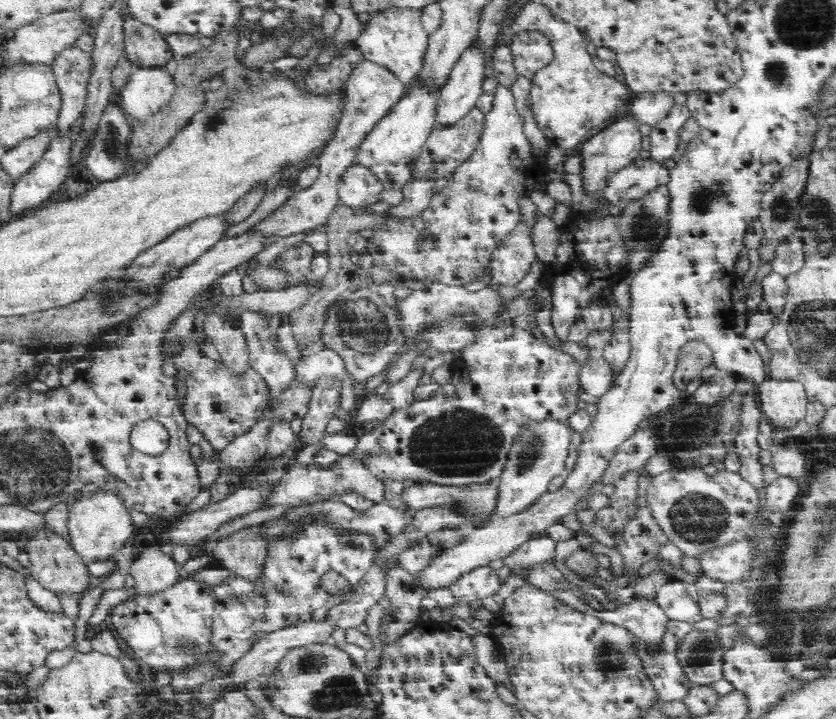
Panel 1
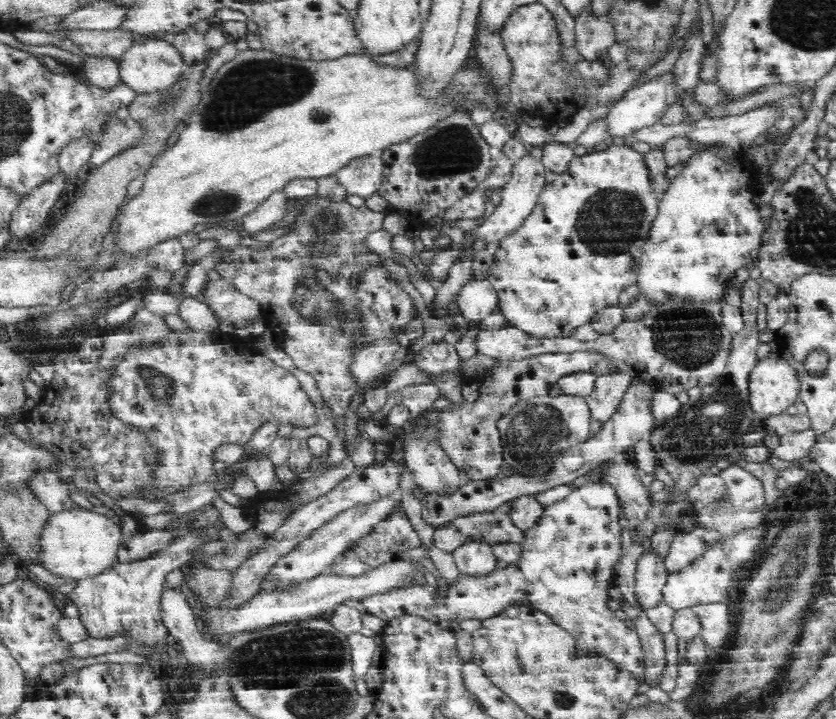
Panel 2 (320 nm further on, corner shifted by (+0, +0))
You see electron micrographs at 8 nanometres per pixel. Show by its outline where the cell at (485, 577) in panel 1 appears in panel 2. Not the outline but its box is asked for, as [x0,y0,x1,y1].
[452,541,498,578]

